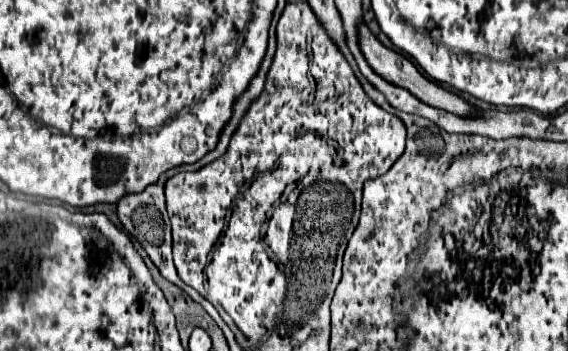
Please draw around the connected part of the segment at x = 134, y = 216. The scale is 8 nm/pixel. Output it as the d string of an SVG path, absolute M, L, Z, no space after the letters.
M169 173L161 175L157 185L149 185L149 189L141 191L141 193L129 193L129 197L121 197L121 201L117 203L117 217L121 221L121 225L129 231L129 235L133 239L139 241L139 245L145 249L145 253L151 257L151 261L155 263L155 267L159 269L159 273L171 281L173 285L181 287L185 285L173 265L173 257L171 257L171 222L167 209L165 209L165 195L163 195L163 187L165 187L165 179Z

